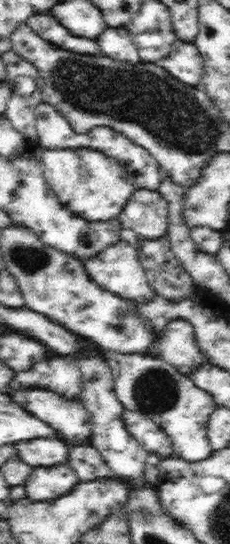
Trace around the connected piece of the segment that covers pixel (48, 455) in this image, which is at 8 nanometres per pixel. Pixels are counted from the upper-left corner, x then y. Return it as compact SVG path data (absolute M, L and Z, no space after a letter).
M32 438L18 442L16 454L32 467L55 466L70 463L70 445L63 438Z

